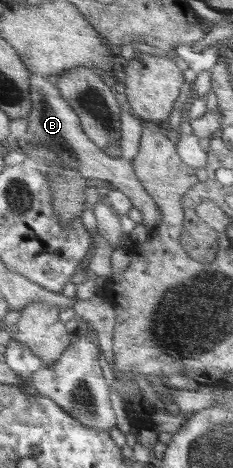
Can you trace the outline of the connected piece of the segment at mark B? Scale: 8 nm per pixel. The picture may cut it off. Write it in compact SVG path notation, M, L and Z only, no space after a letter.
M32 74L31 76L31 101L33 107L27 117L27 130L22 136L23 140L32 145L42 145L56 155L56 159L70 171L80 173L84 179L99 179L114 185L114 189L126 194L132 206L142 214L142 225L148 233L158 228L162 213L152 201L134 172L133 161L140 150L140 141L144 126L139 119L134 118L127 110L124 111L124 137L120 138L121 156L112 158L105 151L94 145L90 138L82 132L81 123L74 110L64 101L59 89L53 84L52 78Z

